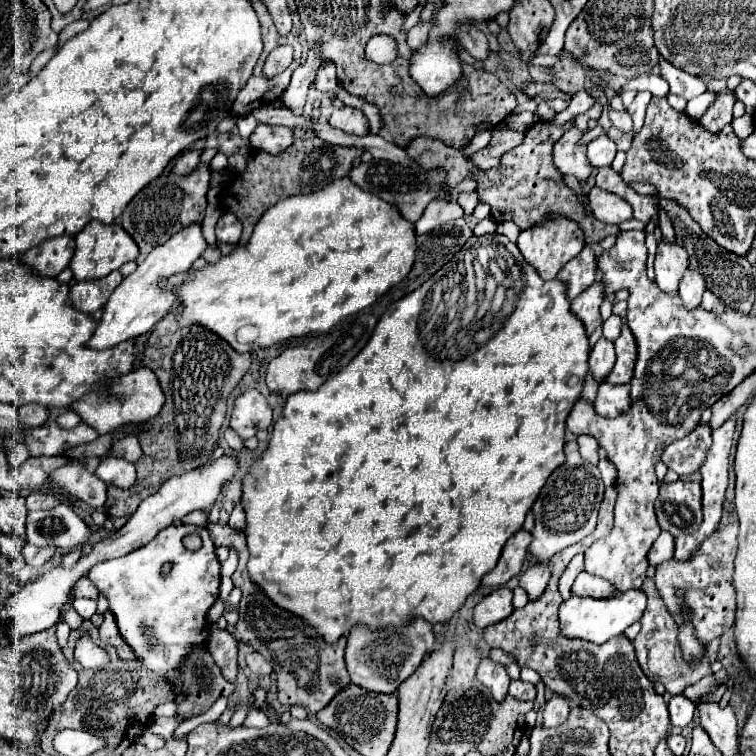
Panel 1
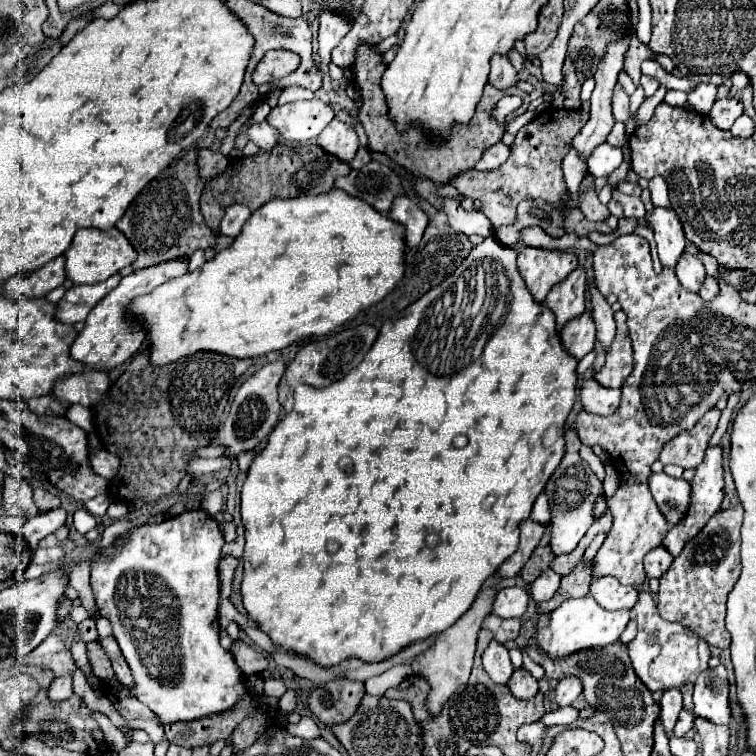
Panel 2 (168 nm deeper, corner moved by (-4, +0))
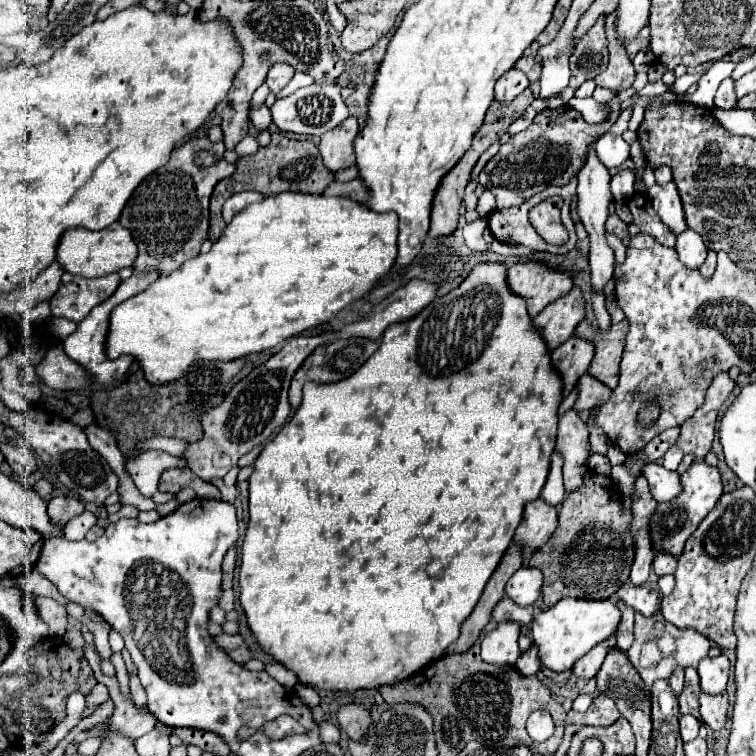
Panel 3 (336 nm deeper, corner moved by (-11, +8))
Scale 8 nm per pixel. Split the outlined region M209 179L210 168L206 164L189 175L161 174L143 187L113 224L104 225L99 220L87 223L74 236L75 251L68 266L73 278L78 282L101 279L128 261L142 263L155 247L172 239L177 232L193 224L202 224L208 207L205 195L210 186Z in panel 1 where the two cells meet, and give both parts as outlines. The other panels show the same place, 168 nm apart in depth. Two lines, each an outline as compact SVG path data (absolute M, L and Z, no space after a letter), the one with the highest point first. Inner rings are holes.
M206 164L200 165L189 175L174 175L172 172L167 175L161 174L159 178L143 187L127 204L114 223L123 227L126 234L136 243L139 251L139 256L135 258L137 264L142 263L155 247L163 245L177 232L185 230L185 227L202 224L208 207L205 195L207 187L210 186L209 179L210 168Z
M92 220L85 228L74 236L75 251L69 263L69 269L76 281L91 281L101 279L113 271L119 270L124 263L135 261L139 256L138 247L125 229L113 224L104 225L99 220Z

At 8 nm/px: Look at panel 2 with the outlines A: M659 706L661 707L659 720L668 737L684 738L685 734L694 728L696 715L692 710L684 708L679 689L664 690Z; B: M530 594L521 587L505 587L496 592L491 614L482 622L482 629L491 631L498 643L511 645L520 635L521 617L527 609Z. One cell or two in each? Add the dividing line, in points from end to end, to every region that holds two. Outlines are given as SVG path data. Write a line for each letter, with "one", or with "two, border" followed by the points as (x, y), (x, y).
A: two, border (683, 708), (678, 712), (672, 730), (674, 735)
B: two, border (491, 614), (496, 614), (502, 618), (520, 618)

